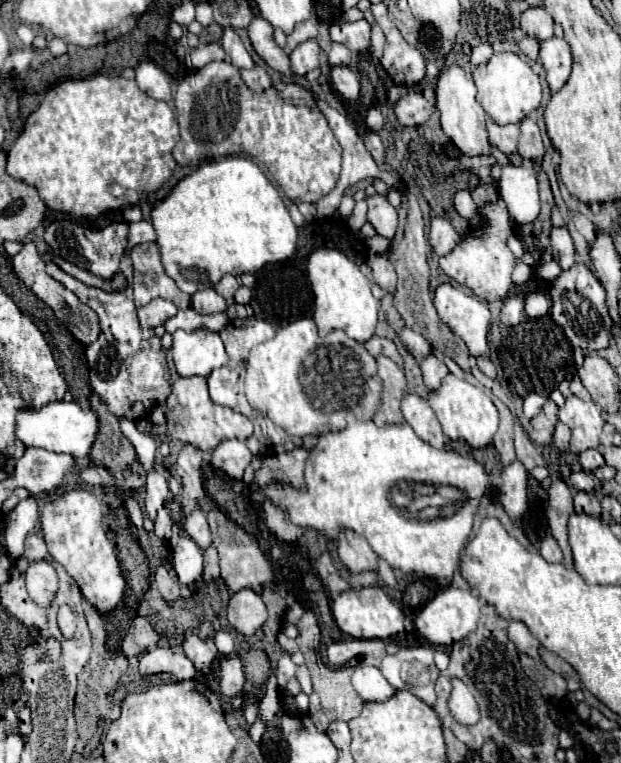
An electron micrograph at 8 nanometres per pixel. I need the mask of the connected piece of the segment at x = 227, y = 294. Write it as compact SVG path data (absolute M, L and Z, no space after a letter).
M226 274L224 278L220 278L220 282L214 288L216 288L218 294L222 294L226 300L230 300L234 296L234 292L238 290L238 286L240 286L238 278L232 276L232 274Z

